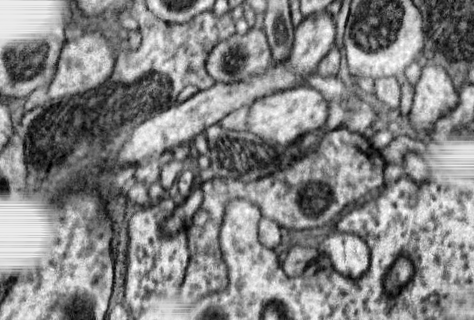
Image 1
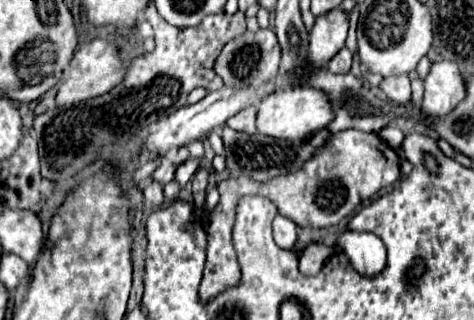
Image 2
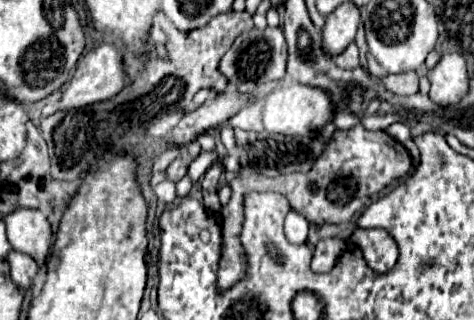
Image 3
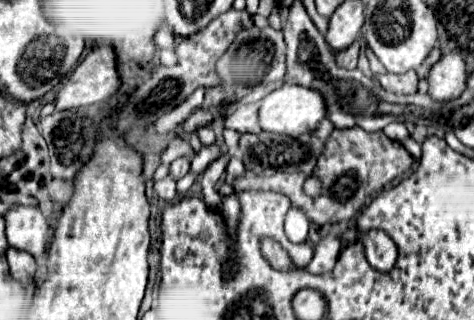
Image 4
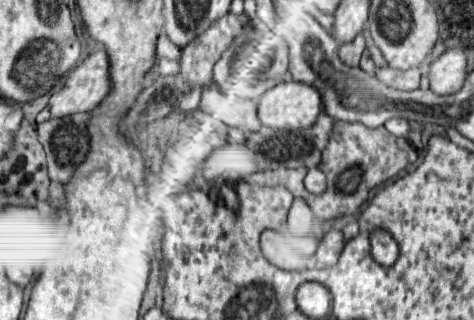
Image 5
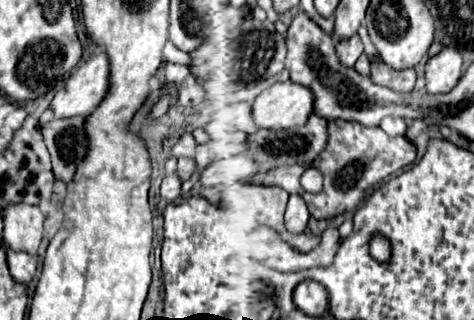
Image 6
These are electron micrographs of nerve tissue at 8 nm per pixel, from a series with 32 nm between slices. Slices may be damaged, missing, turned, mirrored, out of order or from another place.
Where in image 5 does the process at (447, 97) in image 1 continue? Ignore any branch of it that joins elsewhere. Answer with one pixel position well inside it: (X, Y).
(448, 73)

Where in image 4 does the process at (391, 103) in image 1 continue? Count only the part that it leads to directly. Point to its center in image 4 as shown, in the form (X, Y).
(401, 84)

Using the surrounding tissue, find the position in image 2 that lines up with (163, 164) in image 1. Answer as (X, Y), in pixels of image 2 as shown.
(177, 166)

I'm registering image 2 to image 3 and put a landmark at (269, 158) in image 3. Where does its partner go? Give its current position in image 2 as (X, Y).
(259, 160)

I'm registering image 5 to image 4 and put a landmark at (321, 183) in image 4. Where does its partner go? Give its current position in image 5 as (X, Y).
(324, 179)

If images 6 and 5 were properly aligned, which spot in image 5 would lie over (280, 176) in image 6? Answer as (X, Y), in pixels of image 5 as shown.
(284, 177)

